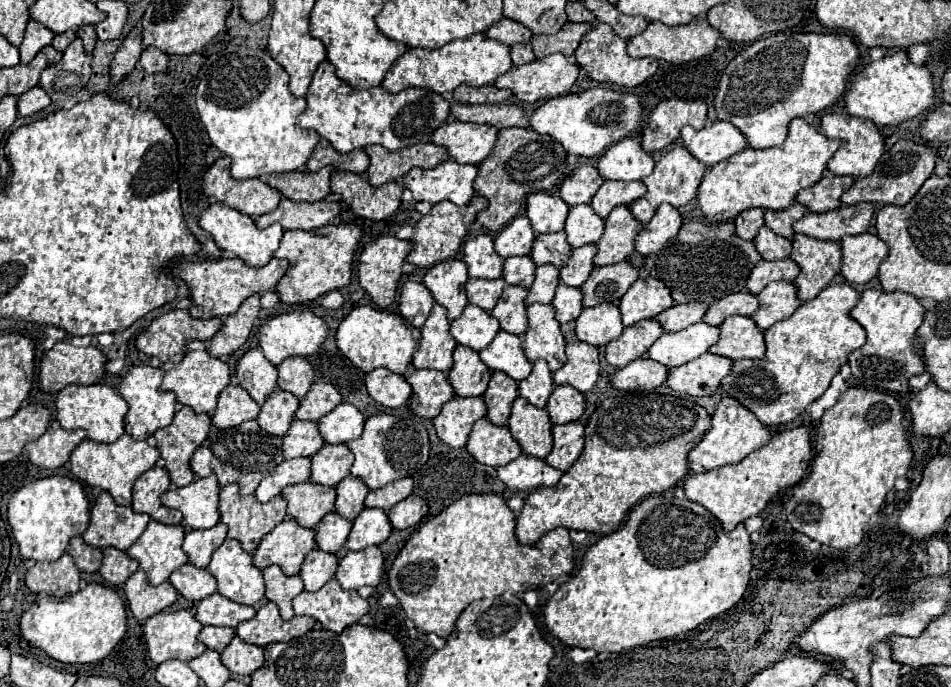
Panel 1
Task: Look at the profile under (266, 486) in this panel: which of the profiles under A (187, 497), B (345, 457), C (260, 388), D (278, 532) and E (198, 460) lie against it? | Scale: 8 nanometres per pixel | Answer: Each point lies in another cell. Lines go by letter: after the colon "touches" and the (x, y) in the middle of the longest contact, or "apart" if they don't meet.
A: apart
B: touches (310, 468)
C: apart
D: apart
E: touches (267, 475)

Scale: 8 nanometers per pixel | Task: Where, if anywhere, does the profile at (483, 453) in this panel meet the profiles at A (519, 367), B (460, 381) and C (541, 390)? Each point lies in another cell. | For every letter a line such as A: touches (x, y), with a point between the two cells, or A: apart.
A: apart
B: apart
C: apart

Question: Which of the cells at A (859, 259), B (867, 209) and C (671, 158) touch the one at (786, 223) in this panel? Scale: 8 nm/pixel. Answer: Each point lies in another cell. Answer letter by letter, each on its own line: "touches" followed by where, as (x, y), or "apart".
A: apart
B: touches (797, 221)
C: apart

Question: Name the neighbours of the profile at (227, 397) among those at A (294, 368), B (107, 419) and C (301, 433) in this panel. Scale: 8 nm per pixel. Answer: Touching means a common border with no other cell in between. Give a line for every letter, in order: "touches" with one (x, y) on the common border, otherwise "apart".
A: apart
B: apart
C: apart

